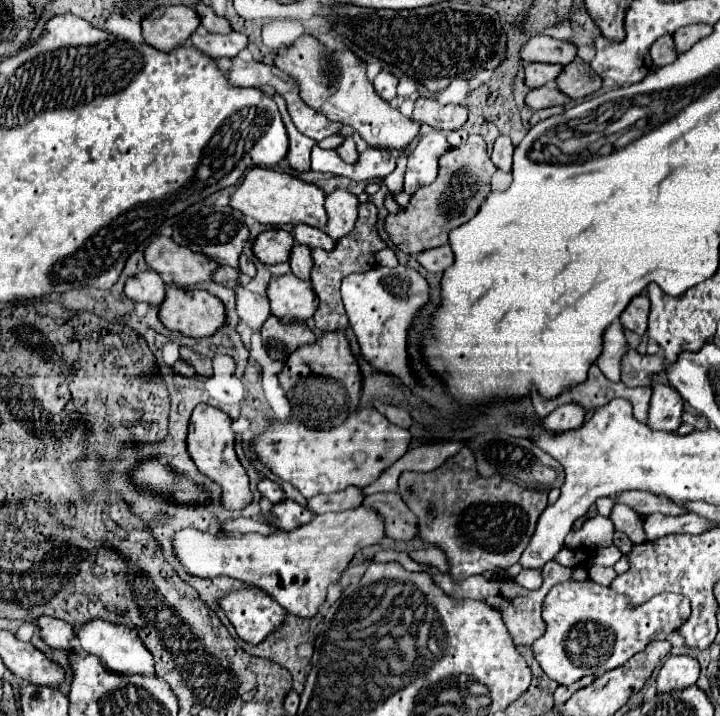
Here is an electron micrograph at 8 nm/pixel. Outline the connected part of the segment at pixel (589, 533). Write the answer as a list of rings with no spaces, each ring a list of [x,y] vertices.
[[[595,516],[595,518],[587,520],[579,530],[573,530],[567,536],[565,548],[569,548],[569,550],[591,548],[593,551],[598,551],[605,546],[611,546],[613,532],[615,532],[615,526],[610,518]]]

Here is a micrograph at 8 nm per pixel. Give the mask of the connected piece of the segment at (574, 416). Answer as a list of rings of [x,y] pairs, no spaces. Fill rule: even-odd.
[[[565,404],[559,406],[557,410],[553,410],[547,418],[543,418],[541,426],[547,432],[569,432],[575,430],[583,424],[585,418],[585,410],[579,408],[579,404]]]

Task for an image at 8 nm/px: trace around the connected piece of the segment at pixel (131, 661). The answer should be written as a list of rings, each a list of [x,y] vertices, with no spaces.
[[[91,620],[91,622],[83,624],[81,628],[75,628],[75,638],[79,640],[81,648],[87,654],[99,656],[103,666],[109,668],[111,672],[145,674],[145,676],[153,674],[153,656],[151,656],[151,652],[143,646],[137,632],[127,628],[127,626],[111,624],[111,622],[105,622],[105,620]]]

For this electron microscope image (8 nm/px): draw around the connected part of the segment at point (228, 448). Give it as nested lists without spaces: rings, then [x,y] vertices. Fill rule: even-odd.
[[[197,404],[195,410],[189,416],[189,428],[187,428],[187,452],[199,472],[203,472],[207,478],[215,480],[223,488],[223,506],[229,510],[241,510],[251,502],[251,490],[249,490],[249,478],[245,468],[235,456],[235,434],[231,430],[231,418],[209,404]]]

